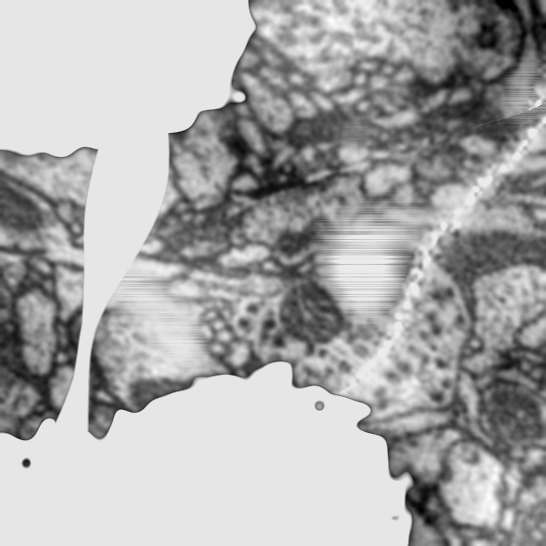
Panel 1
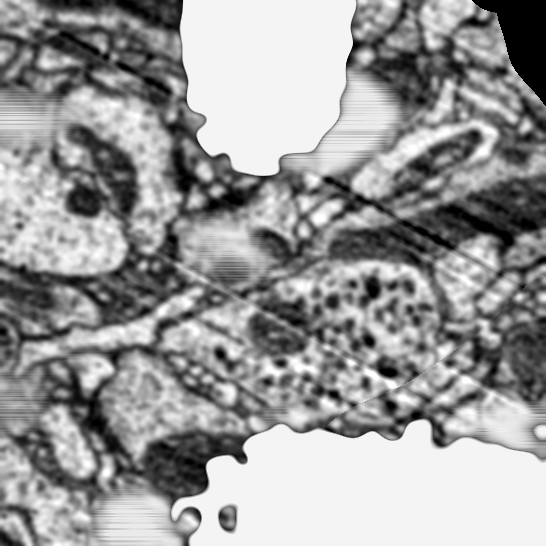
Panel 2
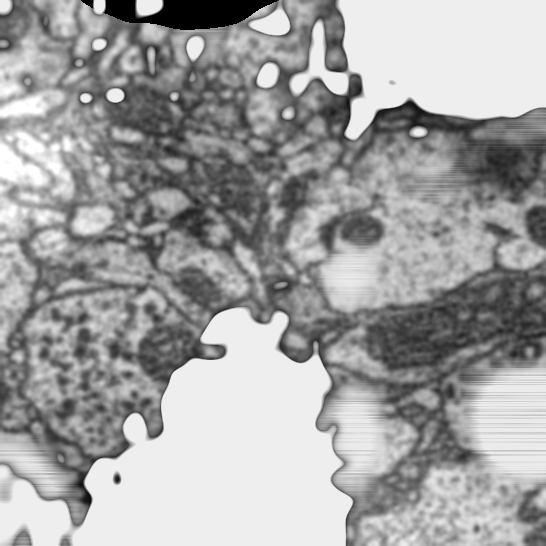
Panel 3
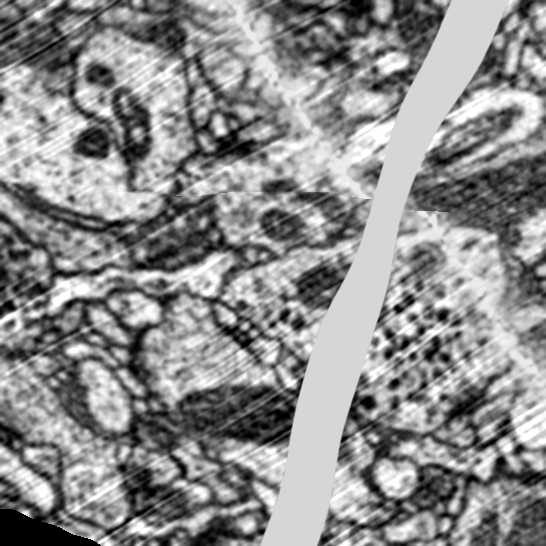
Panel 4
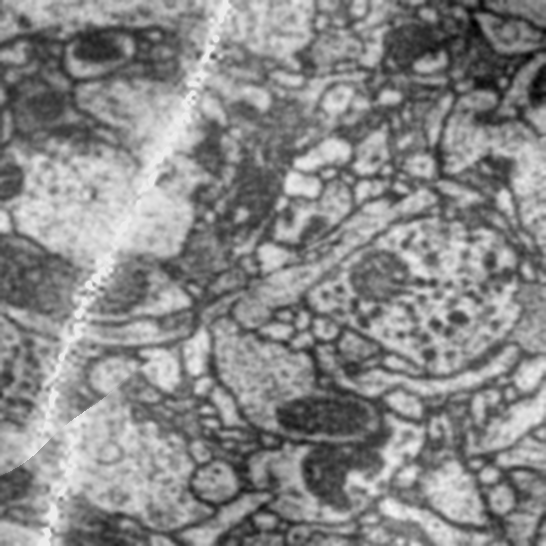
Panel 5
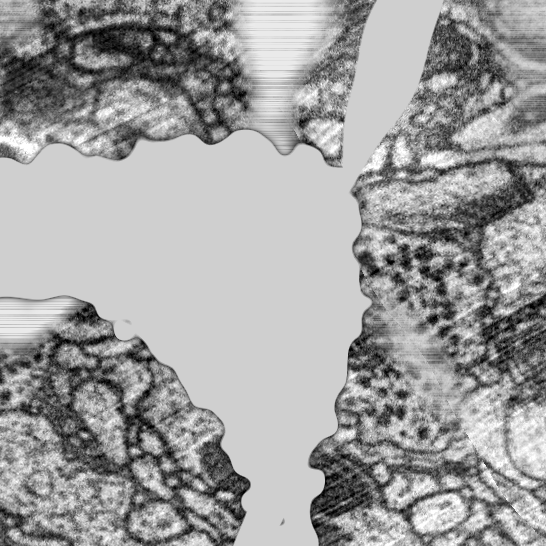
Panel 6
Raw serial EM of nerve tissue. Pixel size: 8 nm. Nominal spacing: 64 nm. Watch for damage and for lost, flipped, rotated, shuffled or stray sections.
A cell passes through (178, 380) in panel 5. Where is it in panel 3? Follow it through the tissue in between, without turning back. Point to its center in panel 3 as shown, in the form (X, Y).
(390, 440)

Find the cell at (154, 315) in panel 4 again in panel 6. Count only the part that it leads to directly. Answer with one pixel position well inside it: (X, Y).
(134, 378)

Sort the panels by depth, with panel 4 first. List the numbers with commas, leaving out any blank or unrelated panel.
4, 2, 1, 6, 3, 5

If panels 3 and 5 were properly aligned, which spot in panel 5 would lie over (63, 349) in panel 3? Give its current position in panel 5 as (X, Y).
(488, 271)

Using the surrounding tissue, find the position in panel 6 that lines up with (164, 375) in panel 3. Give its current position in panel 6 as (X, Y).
(366, 364)

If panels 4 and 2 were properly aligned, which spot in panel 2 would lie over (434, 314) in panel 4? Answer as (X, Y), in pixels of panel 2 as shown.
(358, 337)

